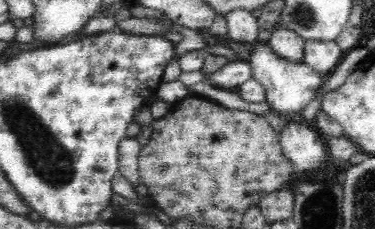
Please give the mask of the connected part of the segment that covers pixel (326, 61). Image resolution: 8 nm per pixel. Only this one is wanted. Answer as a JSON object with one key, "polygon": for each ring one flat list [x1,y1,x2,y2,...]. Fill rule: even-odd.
{"polygon":[[309,40,305,43,303,62,315,72,319,72,321,79,327,79,345,54,334,41,320,43,320,41]]}

